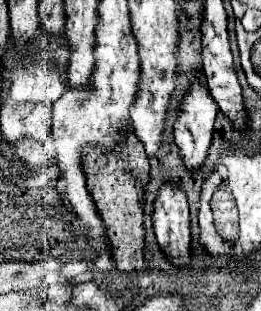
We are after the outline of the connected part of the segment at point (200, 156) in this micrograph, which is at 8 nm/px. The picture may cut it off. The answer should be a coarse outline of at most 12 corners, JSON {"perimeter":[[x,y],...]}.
{"perimeter":[[195,81],[181,103],[175,143],[197,173],[213,143],[217,103]]}

